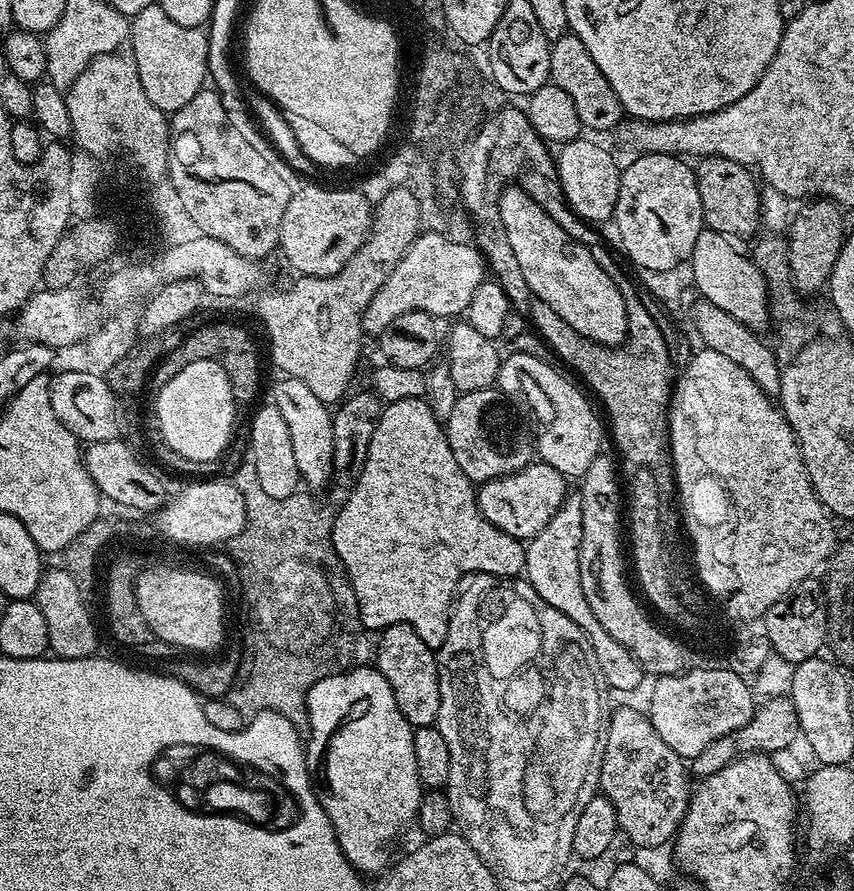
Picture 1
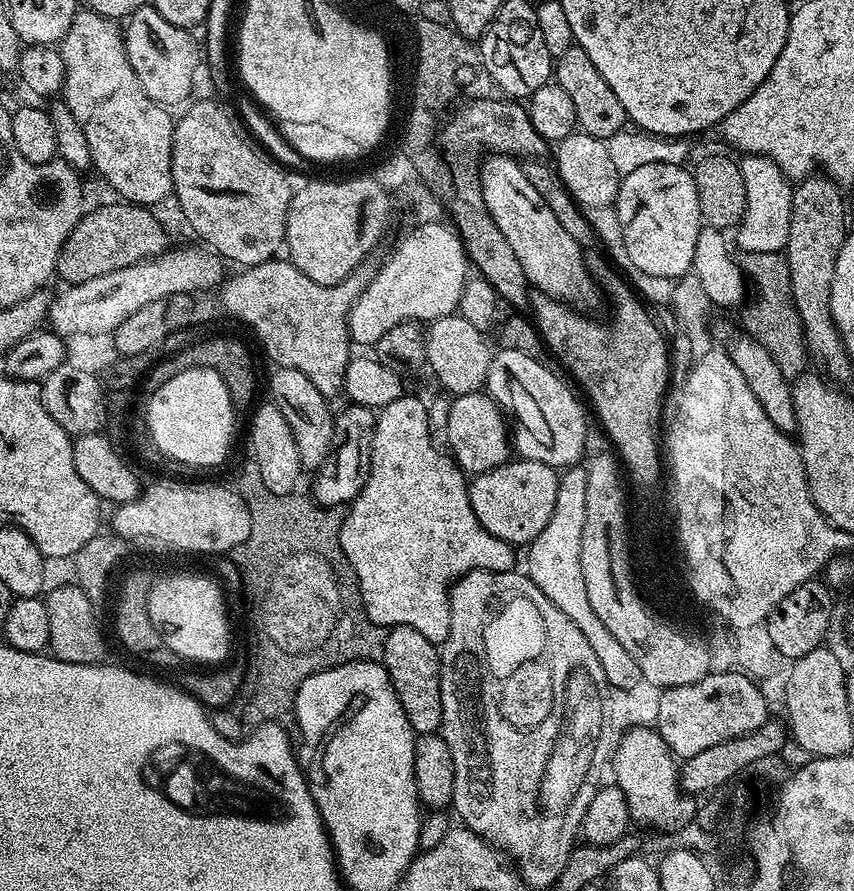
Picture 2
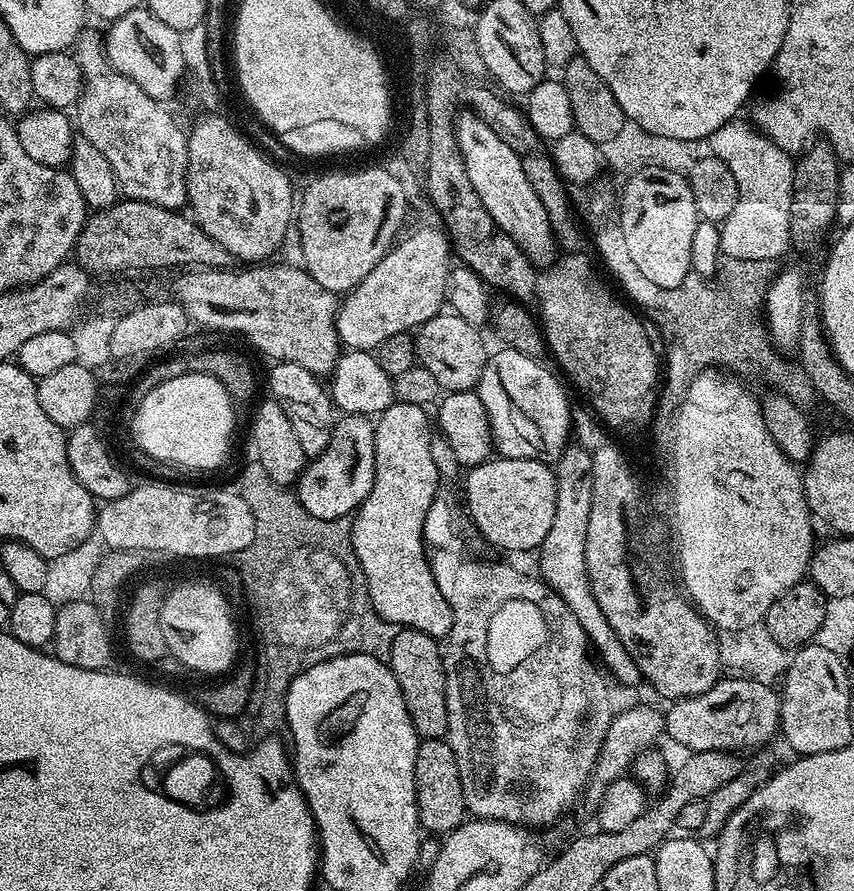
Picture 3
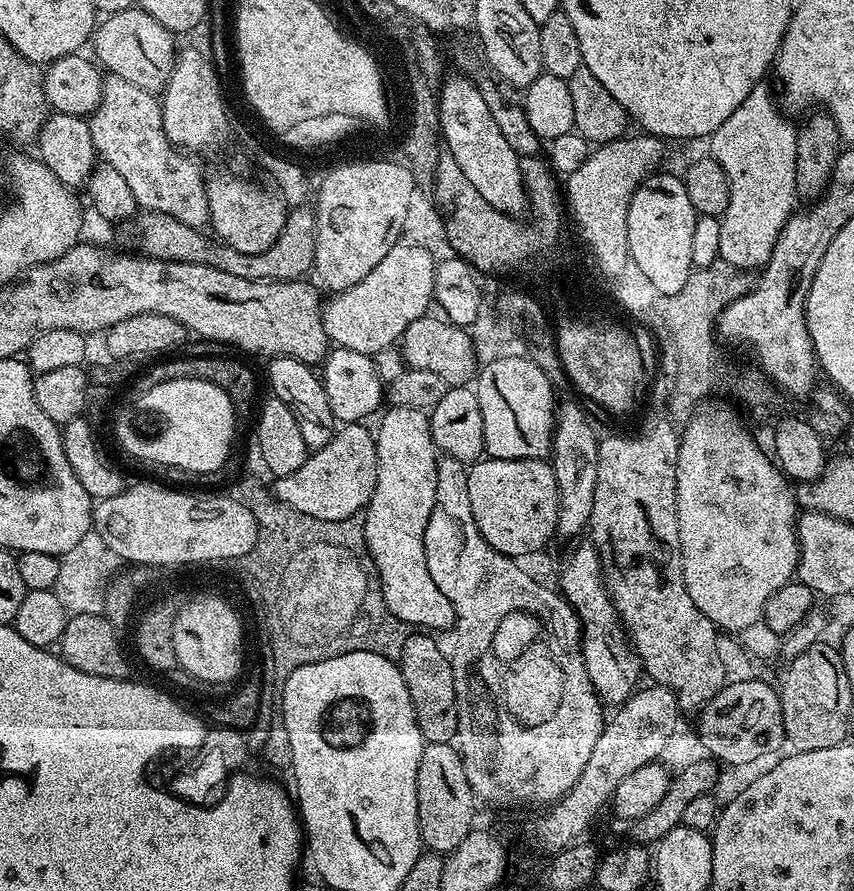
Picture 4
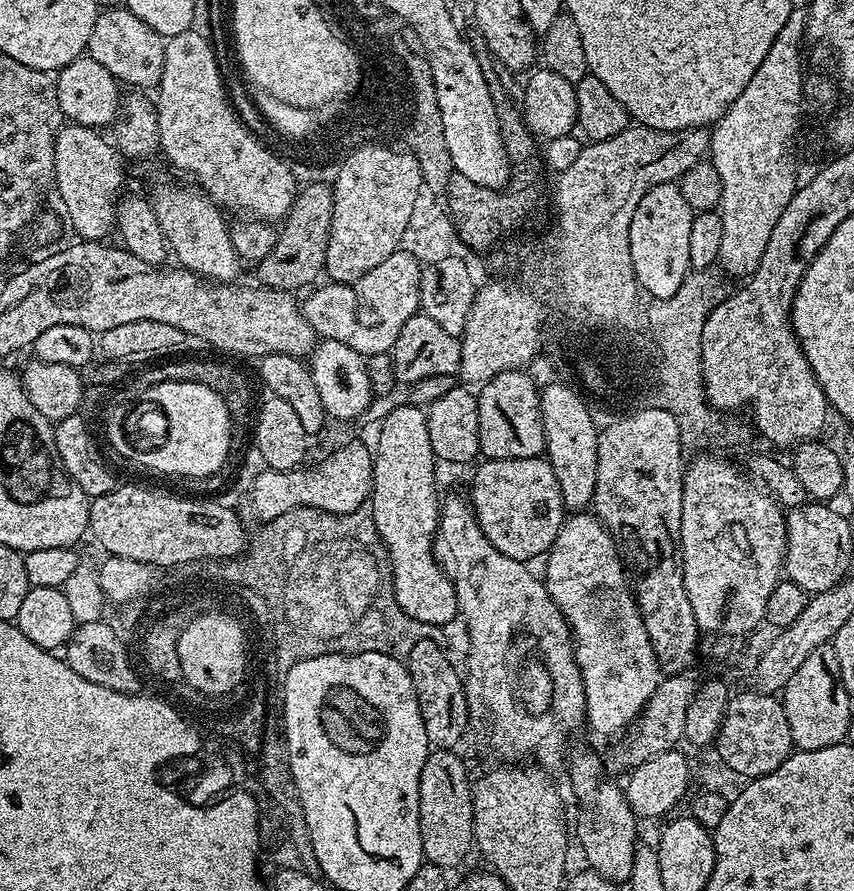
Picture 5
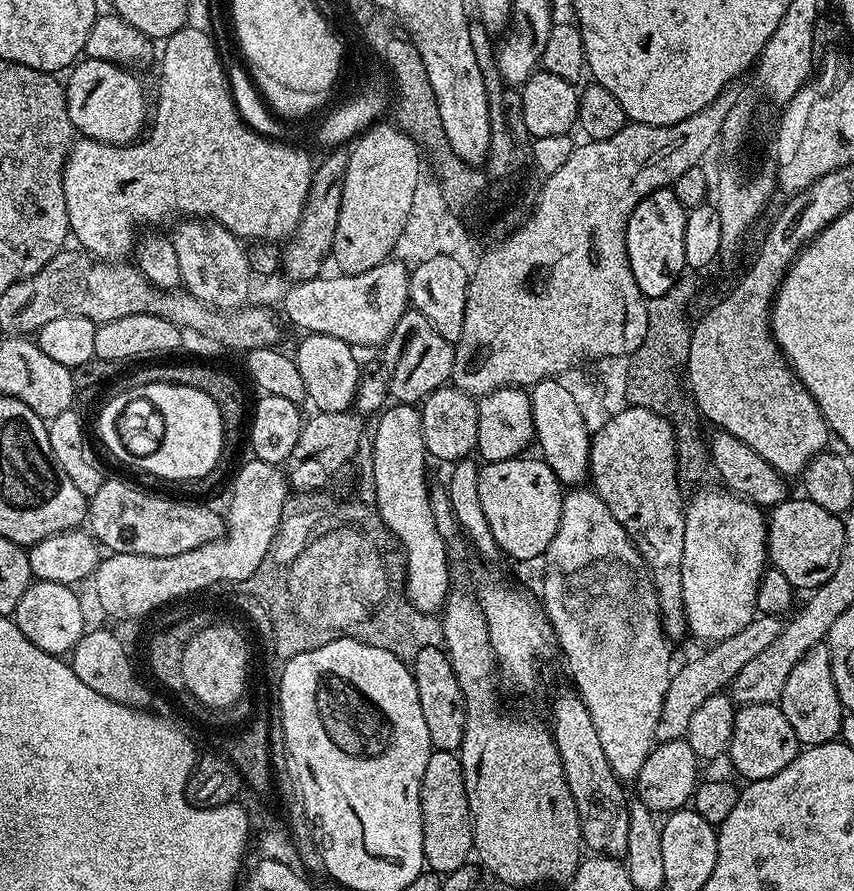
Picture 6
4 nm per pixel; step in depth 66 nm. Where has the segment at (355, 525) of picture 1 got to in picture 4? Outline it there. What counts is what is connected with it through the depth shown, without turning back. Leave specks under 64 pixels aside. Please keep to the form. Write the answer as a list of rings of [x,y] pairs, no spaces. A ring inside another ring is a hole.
[[[389,407],[387,411],[379,417],[380,425],[374,428],[378,482],[362,516],[364,547],[374,572],[376,567],[380,593],[390,614],[413,629],[440,634],[443,628],[451,629],[455,625],[456,615],[446,594],[434,586],[424,557],[430,519],[428,504],[430,508],[436,503],[438,449],[432,440],[432,421],[422,409]]]

